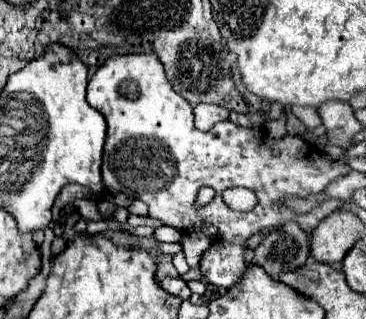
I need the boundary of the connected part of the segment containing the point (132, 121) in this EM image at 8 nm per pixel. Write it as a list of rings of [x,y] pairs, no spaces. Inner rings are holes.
[[[154,53],[108,57],[88,81],[86,99],[108,123],[102,155],[104,187],[110,193],[124,191],[126,187],[162,187],[158,191],[140,191],[134,197],[144,201],[150,217],[164,221],[164,225],[180,231],[202,231],[214,243],[222,243],[220,247],[210,247],[200,261],[200,271],[212,275],[212,281],[208,281],[212,285],[230,287],[238,281],[244,273],[244,241],[250,235],[292,219],[310,233],[324,217],[344,207],[340,199],[326,199],[310,213],[294,213],[282,207],[288,197],[324,193],[328,183],[346,175],[350,167],[340,161],[328,161],[302,137],[284,135],[274,139],[262,129],[240,127],[232,121],[216,123],[208,133],[198,131],[190,103],[172,89]],[[200,187],[212,187],[216,195],[206,207],[196,209],[194,203]],[[228,187],[252,189],[258,205],[246,213],[228,209],[222,201],[222,191]]]

